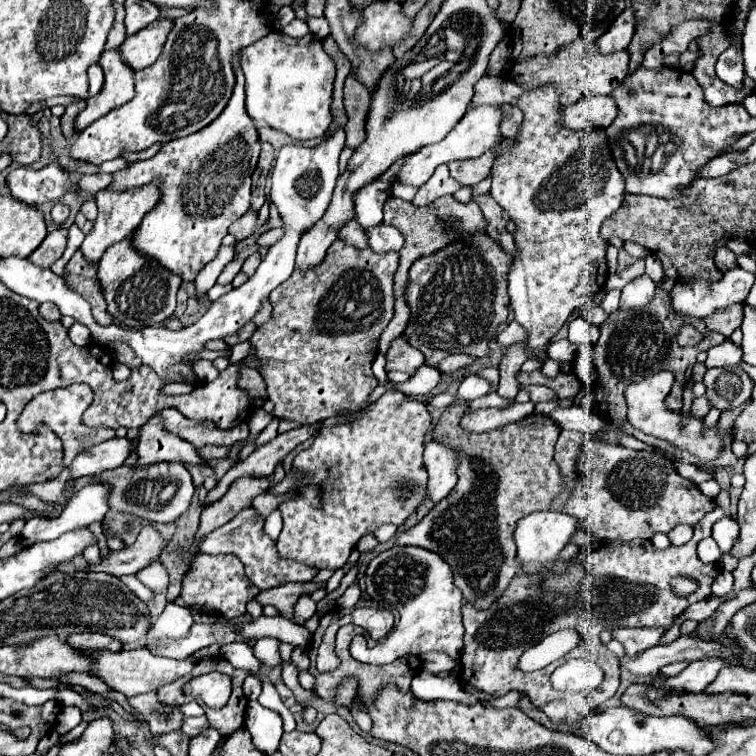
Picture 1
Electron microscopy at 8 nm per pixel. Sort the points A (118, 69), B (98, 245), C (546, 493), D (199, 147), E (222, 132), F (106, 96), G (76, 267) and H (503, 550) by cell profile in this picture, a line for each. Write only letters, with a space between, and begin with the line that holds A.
A F
B
C H
D E
G

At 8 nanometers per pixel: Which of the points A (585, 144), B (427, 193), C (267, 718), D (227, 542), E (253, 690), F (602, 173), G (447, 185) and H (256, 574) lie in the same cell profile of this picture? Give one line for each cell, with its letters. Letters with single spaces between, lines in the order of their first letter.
A F
B G
C
D H
E

